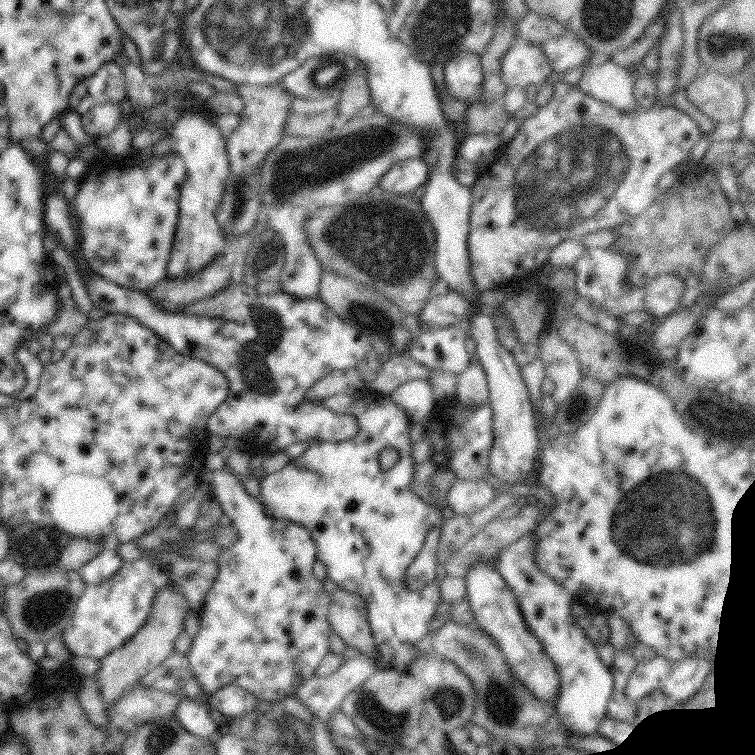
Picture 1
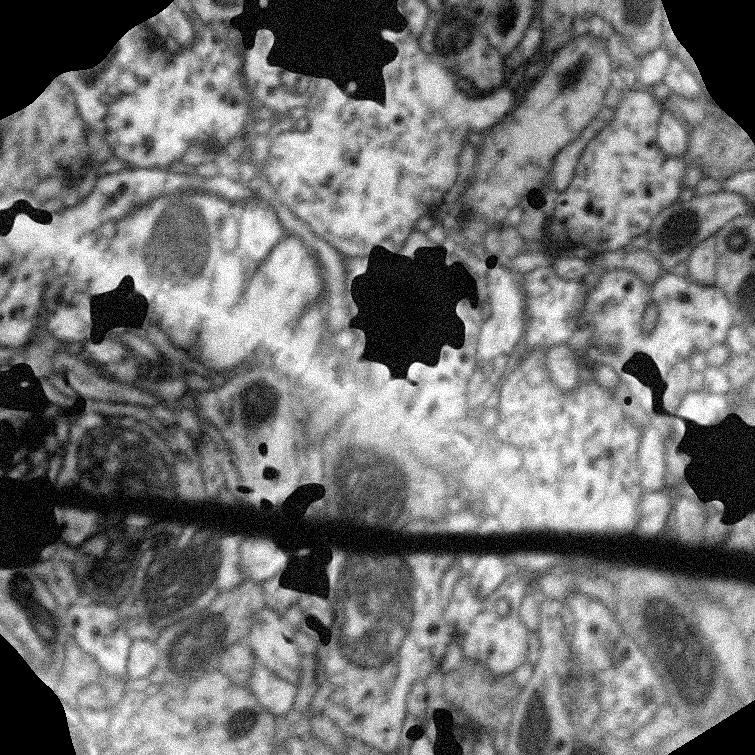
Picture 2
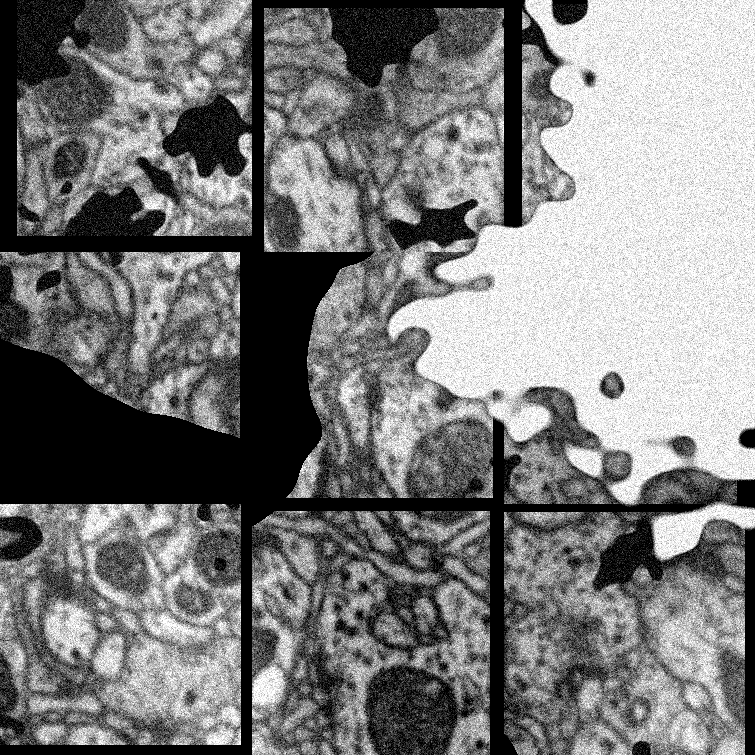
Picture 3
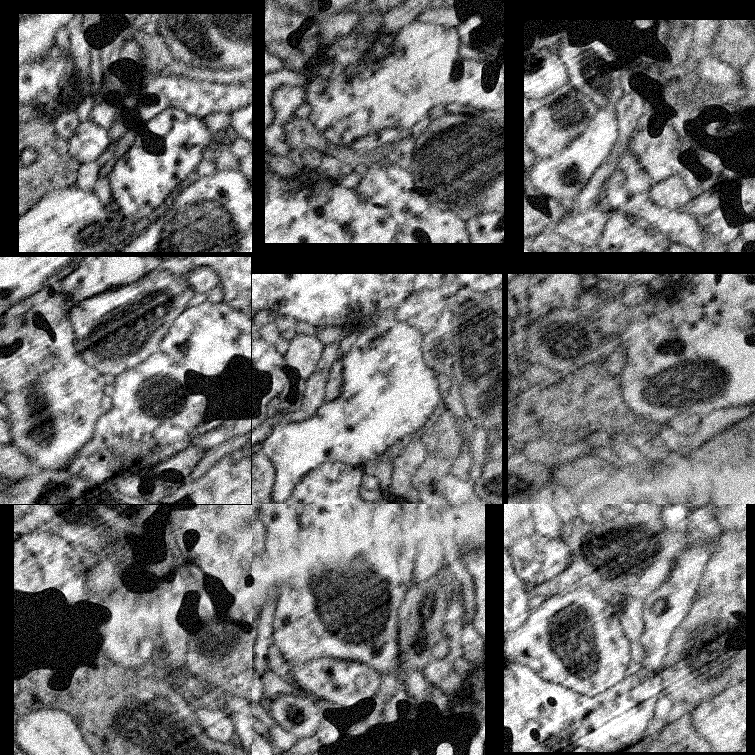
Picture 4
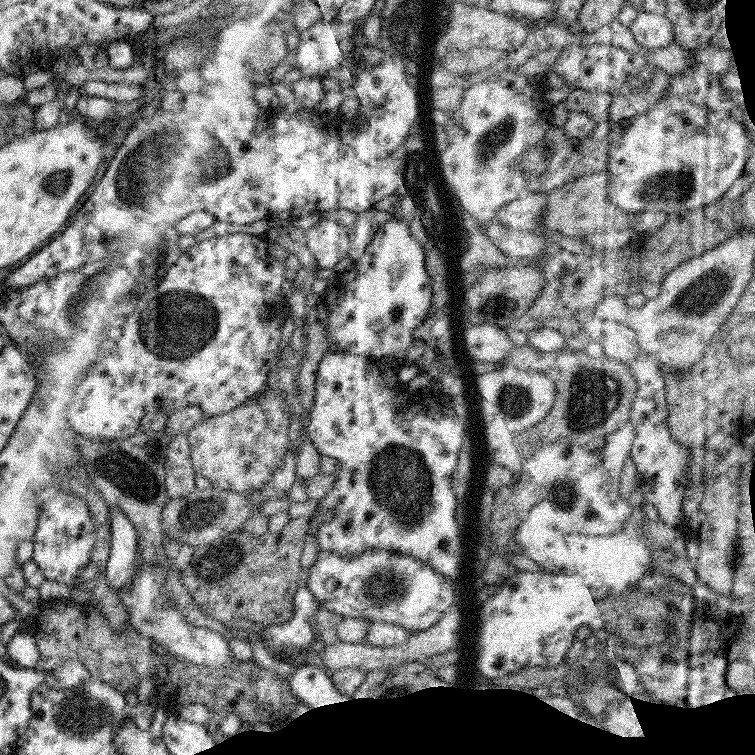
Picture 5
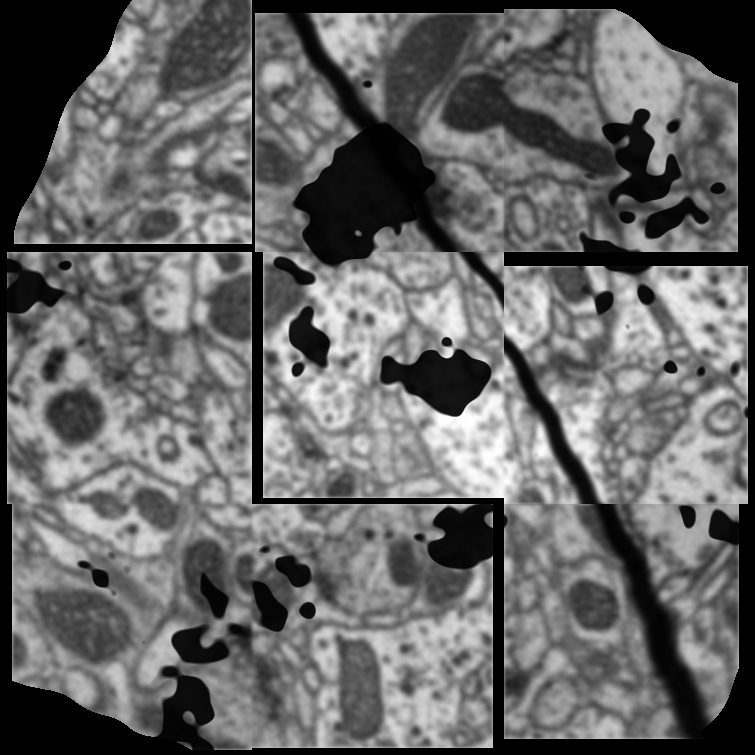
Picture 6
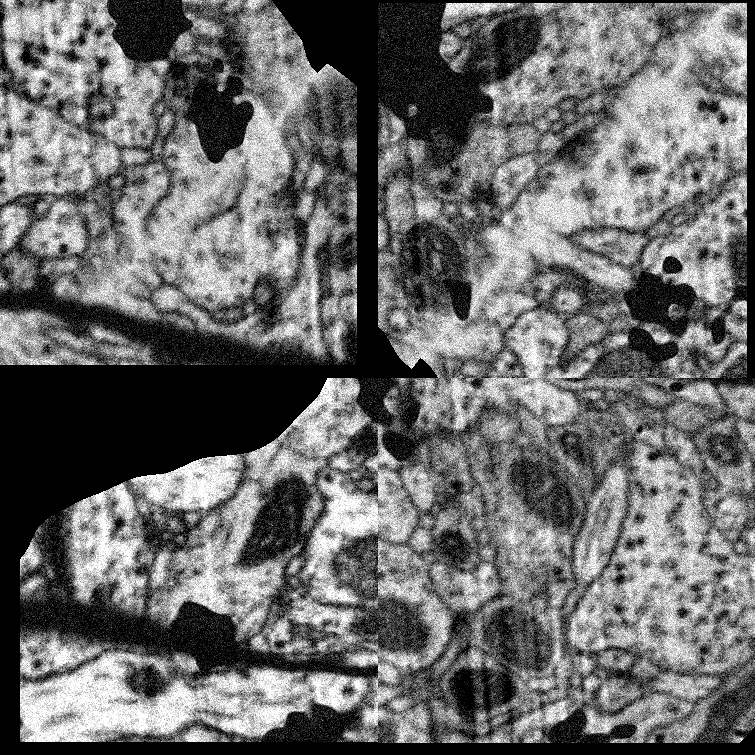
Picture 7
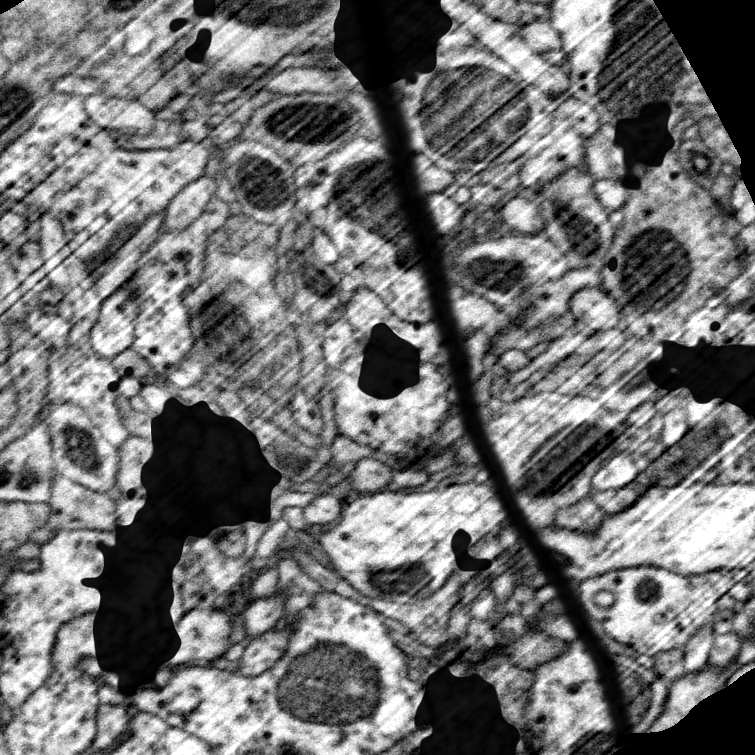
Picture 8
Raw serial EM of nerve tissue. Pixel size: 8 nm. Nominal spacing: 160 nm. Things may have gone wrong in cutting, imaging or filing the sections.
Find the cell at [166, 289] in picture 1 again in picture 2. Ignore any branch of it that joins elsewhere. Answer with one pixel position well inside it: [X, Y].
[309, 331]

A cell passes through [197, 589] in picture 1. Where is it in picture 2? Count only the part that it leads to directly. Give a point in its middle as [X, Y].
[564, 169]

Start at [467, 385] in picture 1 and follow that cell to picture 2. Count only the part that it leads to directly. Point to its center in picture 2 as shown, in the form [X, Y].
[512, 516]

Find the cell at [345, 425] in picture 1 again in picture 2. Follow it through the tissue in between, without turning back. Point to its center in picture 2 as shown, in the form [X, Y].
[501, 334]

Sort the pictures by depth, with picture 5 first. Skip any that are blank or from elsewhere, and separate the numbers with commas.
5, 4, 6, 7, 8, 3, 2, 1

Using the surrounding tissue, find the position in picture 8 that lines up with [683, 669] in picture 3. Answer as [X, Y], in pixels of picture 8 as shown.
[565, 489]

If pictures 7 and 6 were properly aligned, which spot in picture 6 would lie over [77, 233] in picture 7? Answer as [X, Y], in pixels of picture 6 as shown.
[651, 392]

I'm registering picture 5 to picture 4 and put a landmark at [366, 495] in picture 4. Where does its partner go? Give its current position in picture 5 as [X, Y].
[408, 377]

